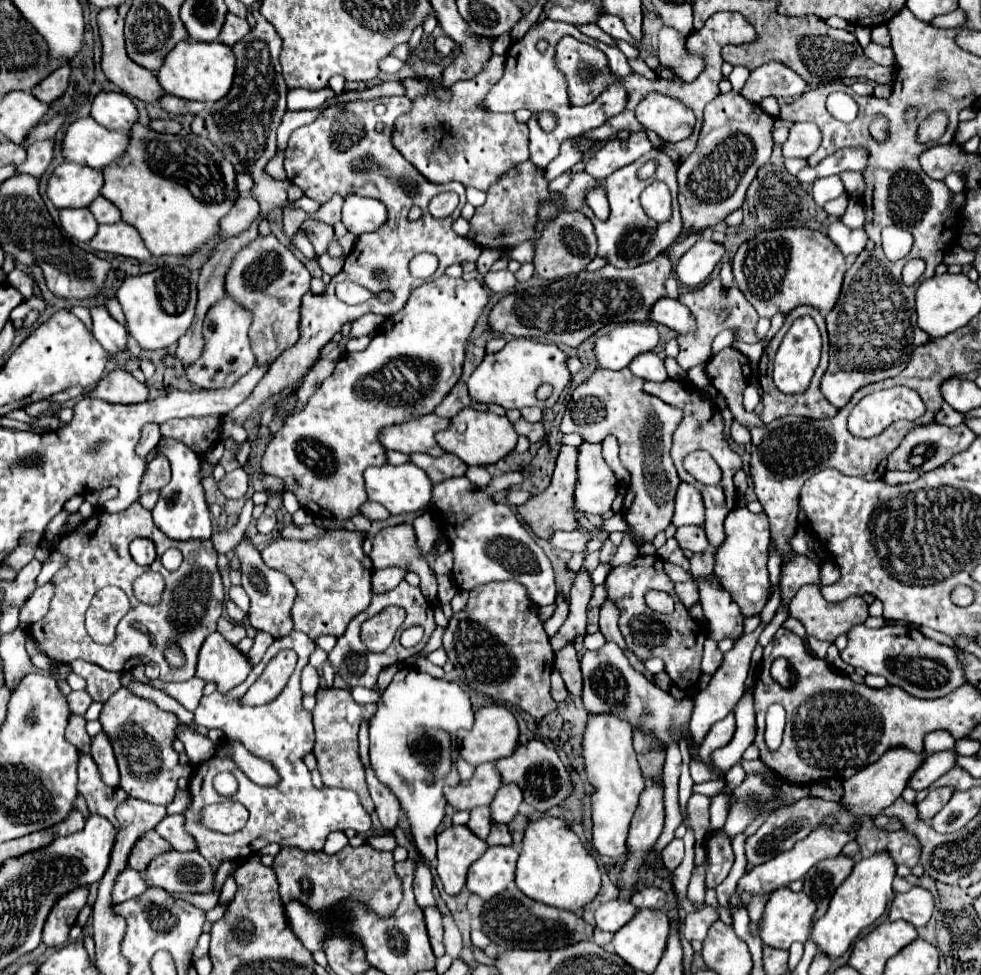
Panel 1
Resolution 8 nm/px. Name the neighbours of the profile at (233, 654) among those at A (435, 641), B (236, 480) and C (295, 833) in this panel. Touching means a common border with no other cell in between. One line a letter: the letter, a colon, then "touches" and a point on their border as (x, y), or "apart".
A: apart
B: apart
C: touches (237, 685)

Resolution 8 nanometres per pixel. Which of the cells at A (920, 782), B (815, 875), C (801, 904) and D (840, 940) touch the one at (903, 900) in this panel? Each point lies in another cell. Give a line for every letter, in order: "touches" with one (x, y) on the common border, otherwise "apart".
A: apart
B: apart
C: apart
D: touches (889, 901)

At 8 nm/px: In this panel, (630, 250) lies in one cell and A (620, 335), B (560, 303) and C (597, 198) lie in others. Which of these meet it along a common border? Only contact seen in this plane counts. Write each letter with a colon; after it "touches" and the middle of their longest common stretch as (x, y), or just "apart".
A: apart
B: touches (634, 266)
C: touches (591, 209)

